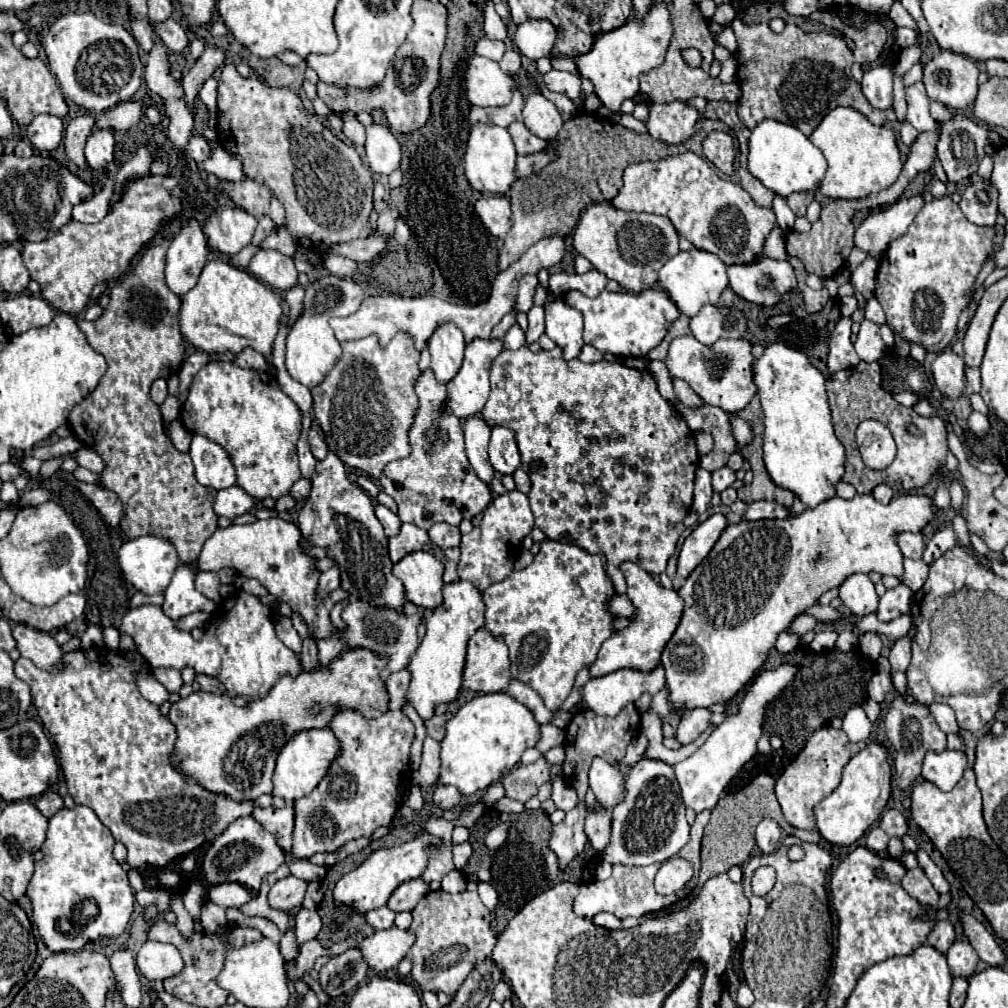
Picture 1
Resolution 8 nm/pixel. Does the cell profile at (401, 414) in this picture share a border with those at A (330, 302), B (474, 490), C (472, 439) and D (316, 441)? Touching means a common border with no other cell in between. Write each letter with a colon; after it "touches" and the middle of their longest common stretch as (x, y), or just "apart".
A: touches (332, 368)
B: touches (408, 430)
C: apart
D: touches (323, 437)

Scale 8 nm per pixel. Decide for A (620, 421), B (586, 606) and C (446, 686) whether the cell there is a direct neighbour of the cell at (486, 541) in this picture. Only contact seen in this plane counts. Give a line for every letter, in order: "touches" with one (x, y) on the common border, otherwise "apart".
A: touches (531, 510)
B: touches (498, 581)
C: touches (471, 583)

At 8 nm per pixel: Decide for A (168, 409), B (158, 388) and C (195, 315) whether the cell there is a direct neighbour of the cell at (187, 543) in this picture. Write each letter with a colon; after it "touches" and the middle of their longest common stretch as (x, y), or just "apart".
A: touches (161, 415)
B: touches (149, 391)
C: touches (178, 320)

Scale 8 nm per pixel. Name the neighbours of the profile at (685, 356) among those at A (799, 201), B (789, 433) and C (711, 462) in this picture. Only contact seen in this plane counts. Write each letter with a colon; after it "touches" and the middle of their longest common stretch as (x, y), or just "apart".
A: apart
B: touches (753, 377)
C: touches (718, 407)

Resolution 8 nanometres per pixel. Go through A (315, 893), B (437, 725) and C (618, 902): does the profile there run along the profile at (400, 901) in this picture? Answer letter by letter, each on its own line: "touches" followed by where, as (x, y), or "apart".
A: apart
B: apart
C: apart

